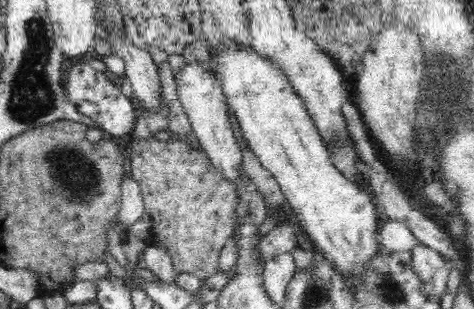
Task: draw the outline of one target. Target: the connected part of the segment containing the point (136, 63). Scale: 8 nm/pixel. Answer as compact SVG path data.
M114 25L108 29L106 35L107 53L122 57L125 63L125 75L133 89L133 99L145 107L158 109L160 93L163 93L161 82L157 74L157 66L150 52L130 43L120 29Z

